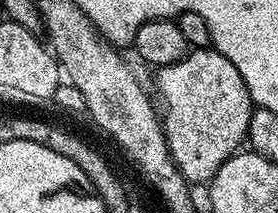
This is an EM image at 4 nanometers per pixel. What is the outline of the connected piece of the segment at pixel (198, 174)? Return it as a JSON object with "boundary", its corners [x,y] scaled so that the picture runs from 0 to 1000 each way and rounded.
{"boundary":[[[770,225],[691,230],[662,263],[655,282],[622,305],[583,305],[558,329],[561,343],[561,437],[576,451],[576,474],[590,488],[583,502],[583,582],[590,601],[594,662],[608,690],[608,728],[619,732],[622,765],[633,770],[640,803],[665,831],[680,859],[701,850],[759,854],[763,826],[784,803],[784,784],[799,784],[799,765],[813,765],[813,746],[835,732],[881,676],[892,638],[892,601],[899,596],[899,559],[914,516],[906,451],[885,408],[885,390],[871,371],[871,352],[856,352],[856,315],[842,315],[842,296],[827,296],[827,277],[813,277],[813,258],[799,258]]]}

